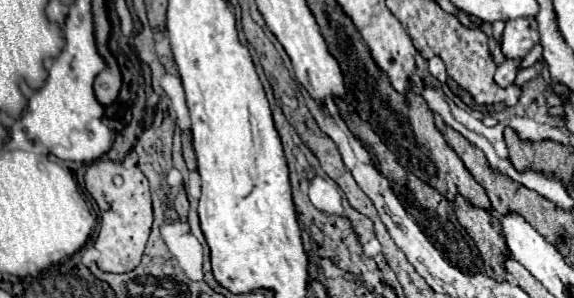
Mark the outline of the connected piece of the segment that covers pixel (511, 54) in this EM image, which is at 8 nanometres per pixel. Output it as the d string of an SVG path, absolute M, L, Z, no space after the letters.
M517 18L505 24L501 52L505 58L519 60L539 44L539 32L535 18Z

